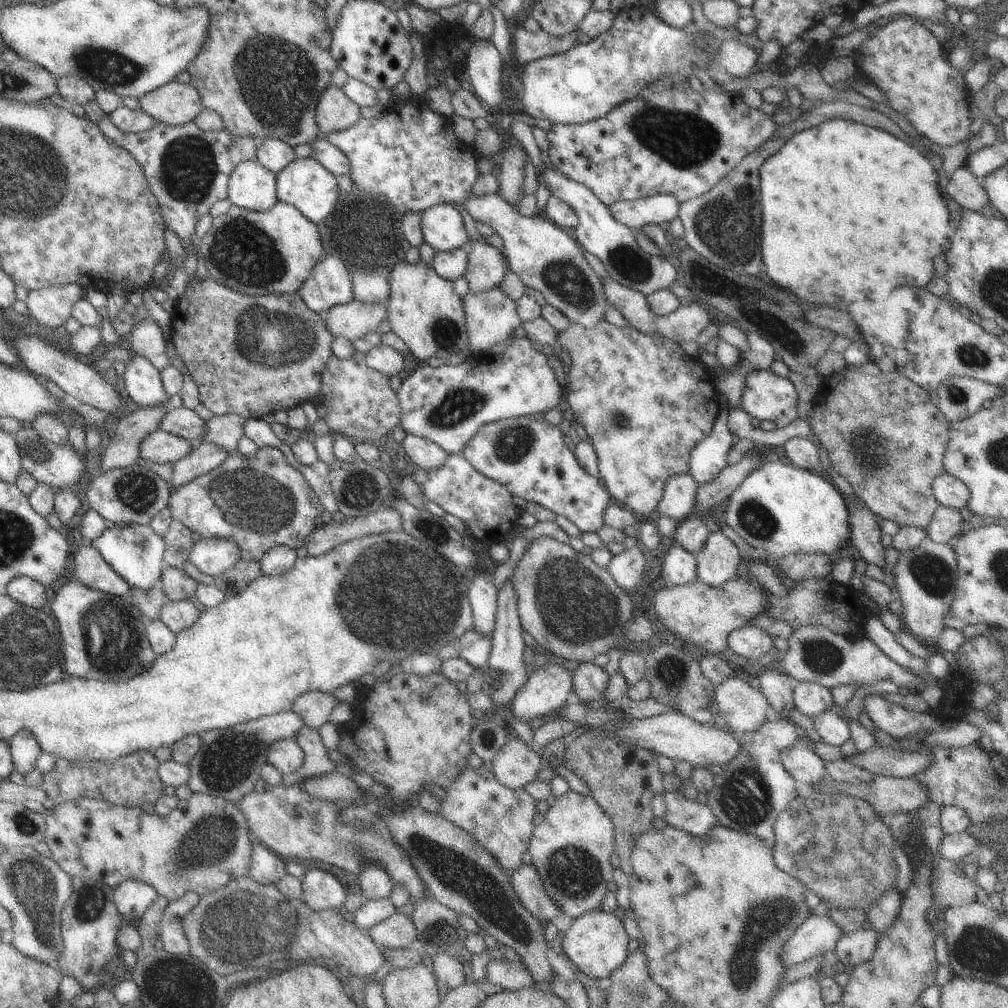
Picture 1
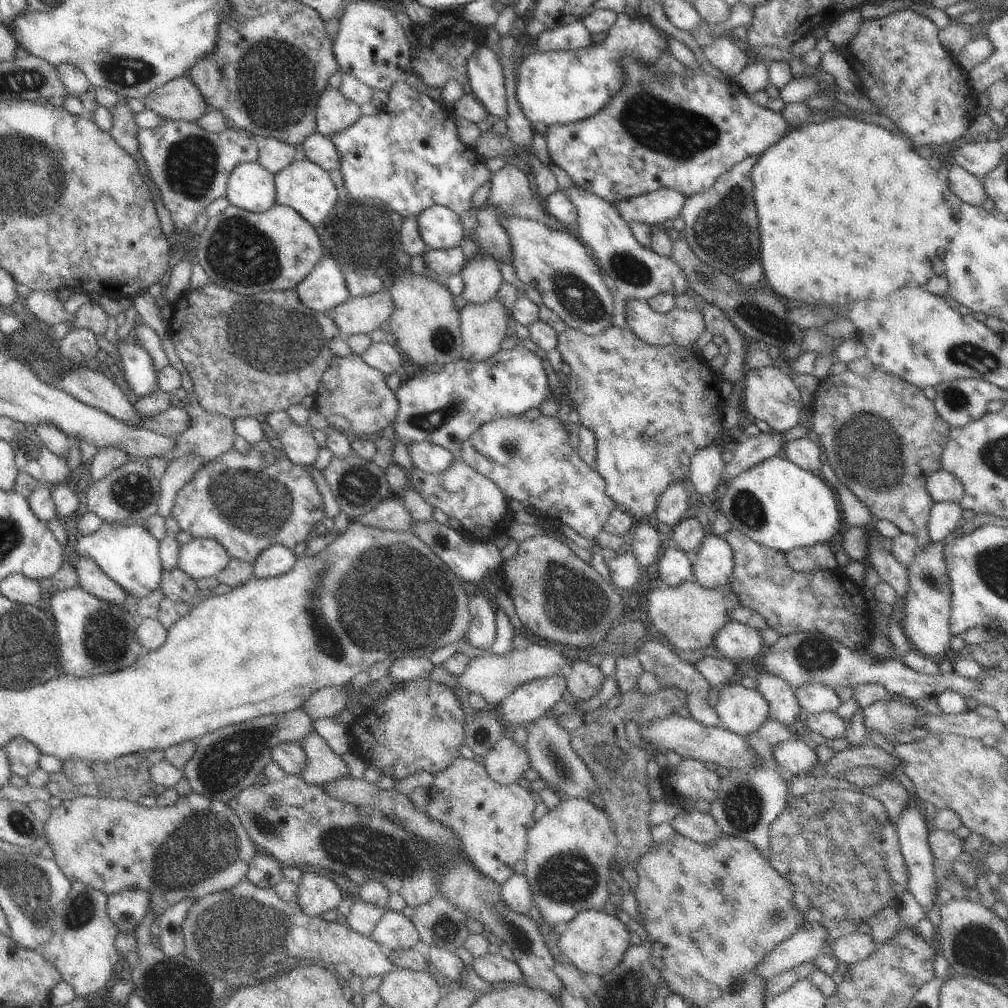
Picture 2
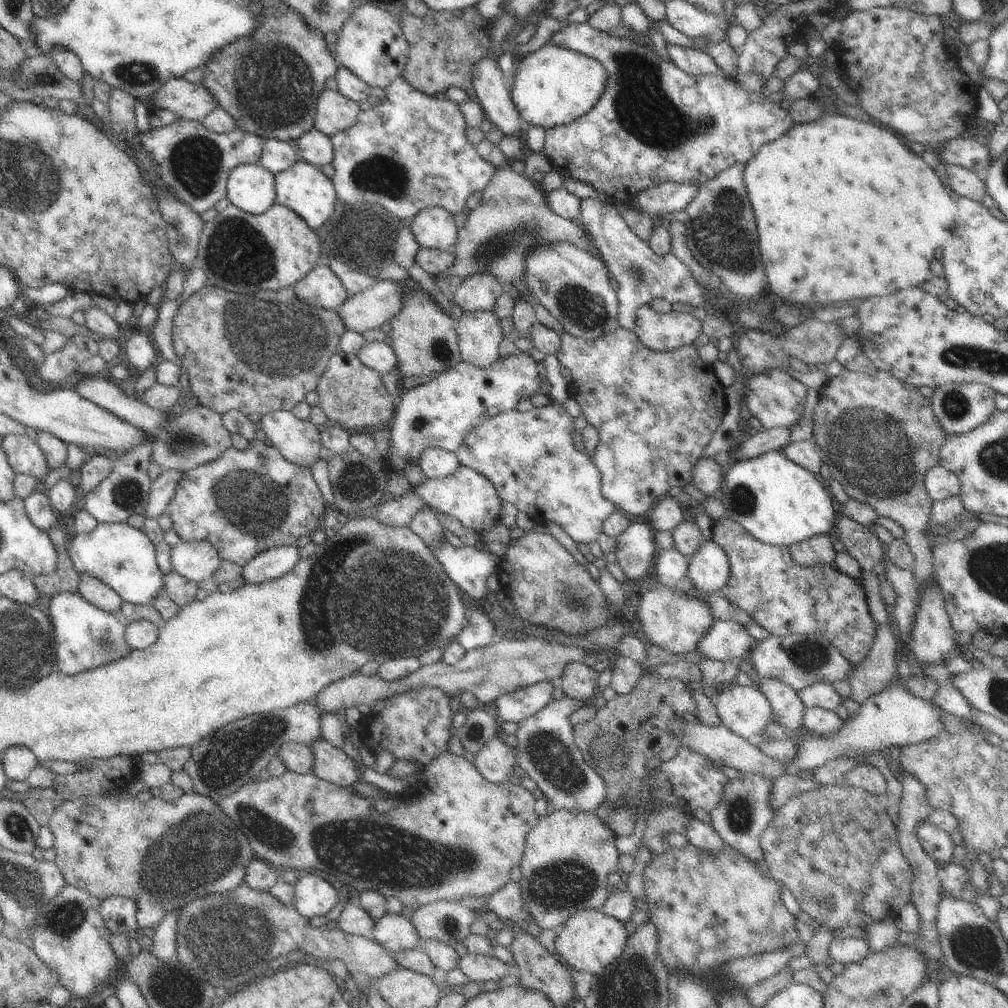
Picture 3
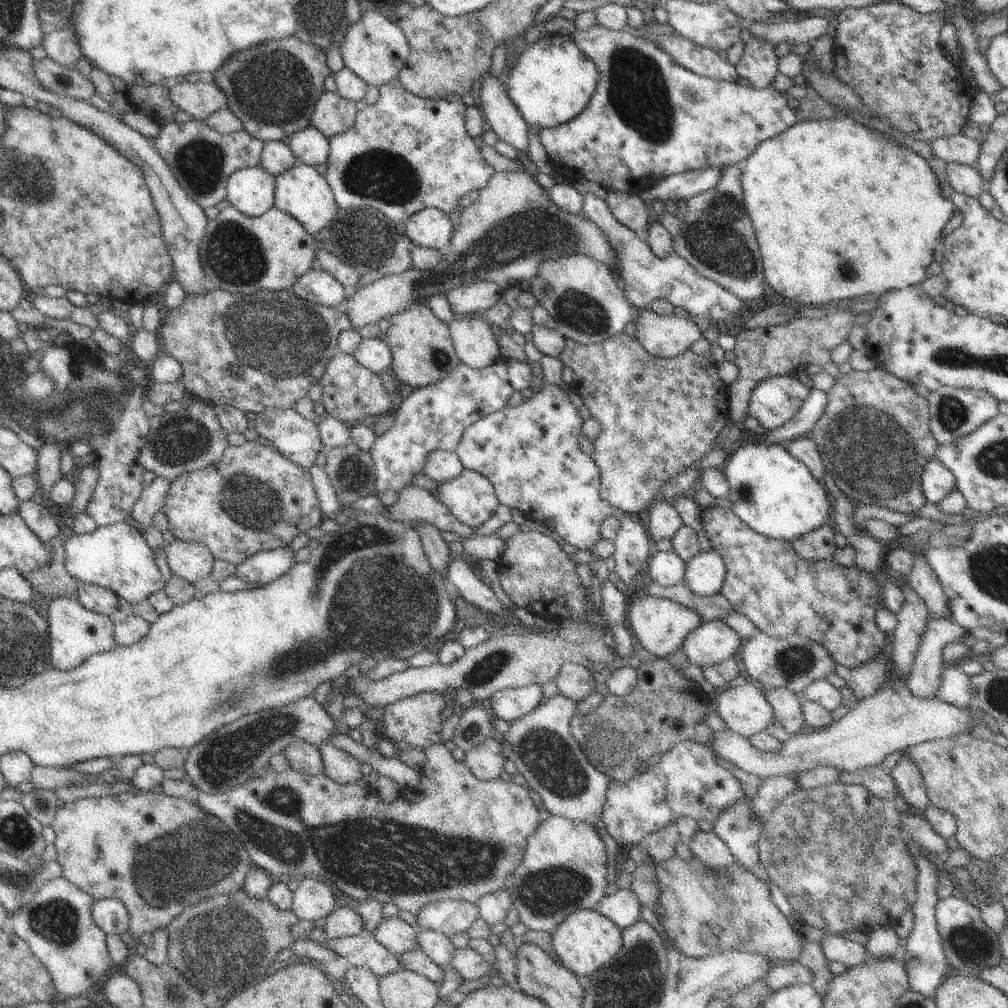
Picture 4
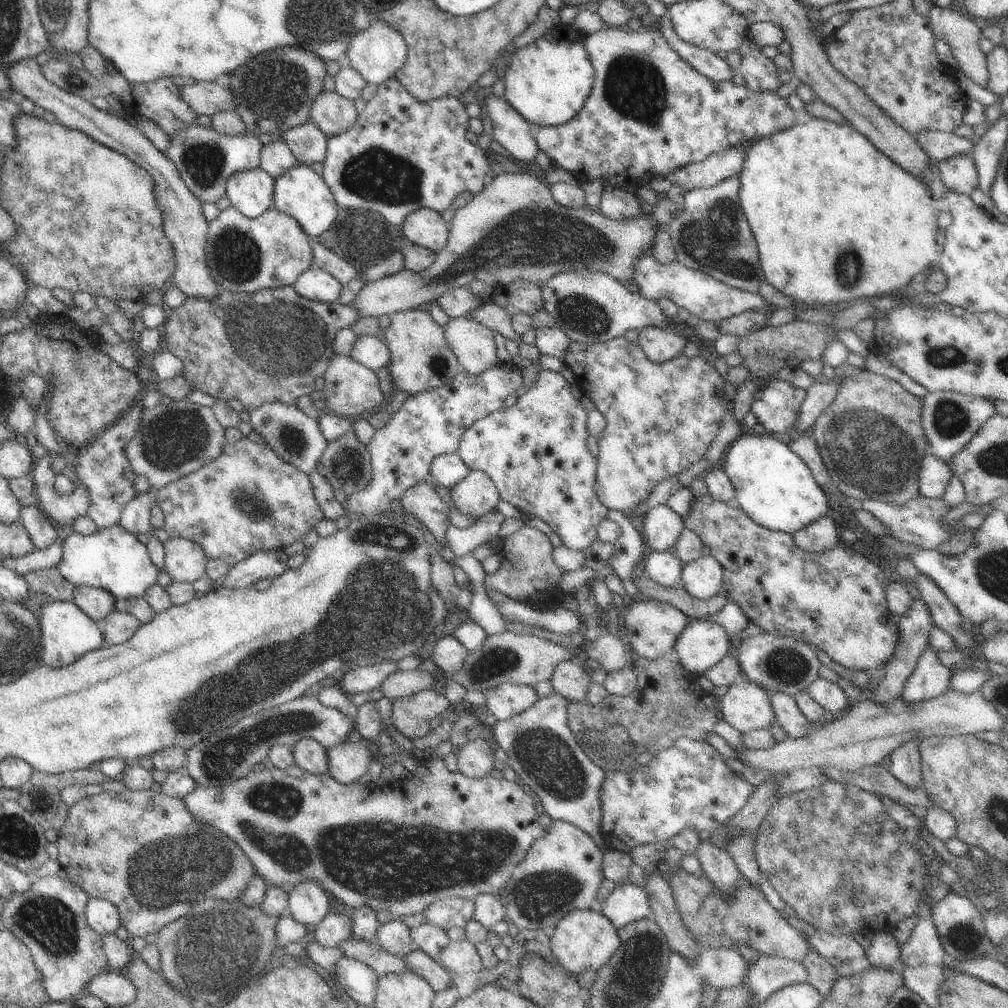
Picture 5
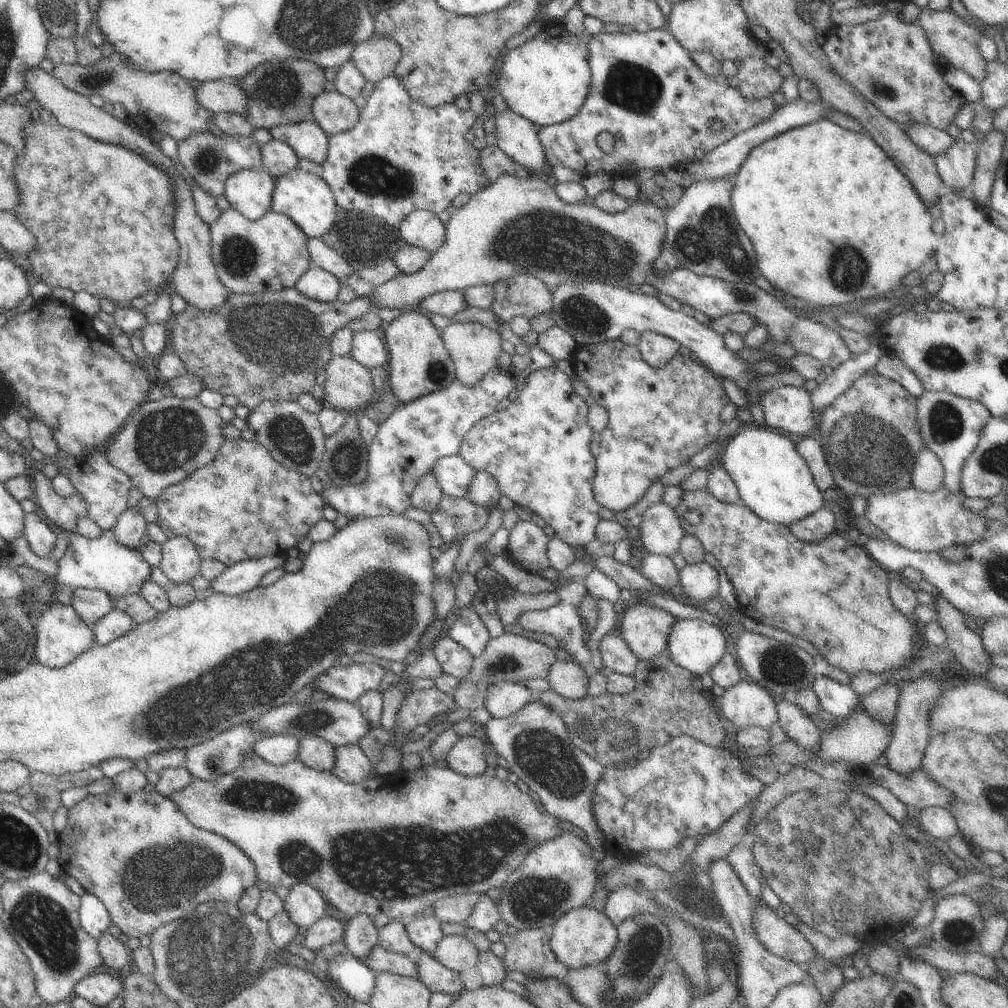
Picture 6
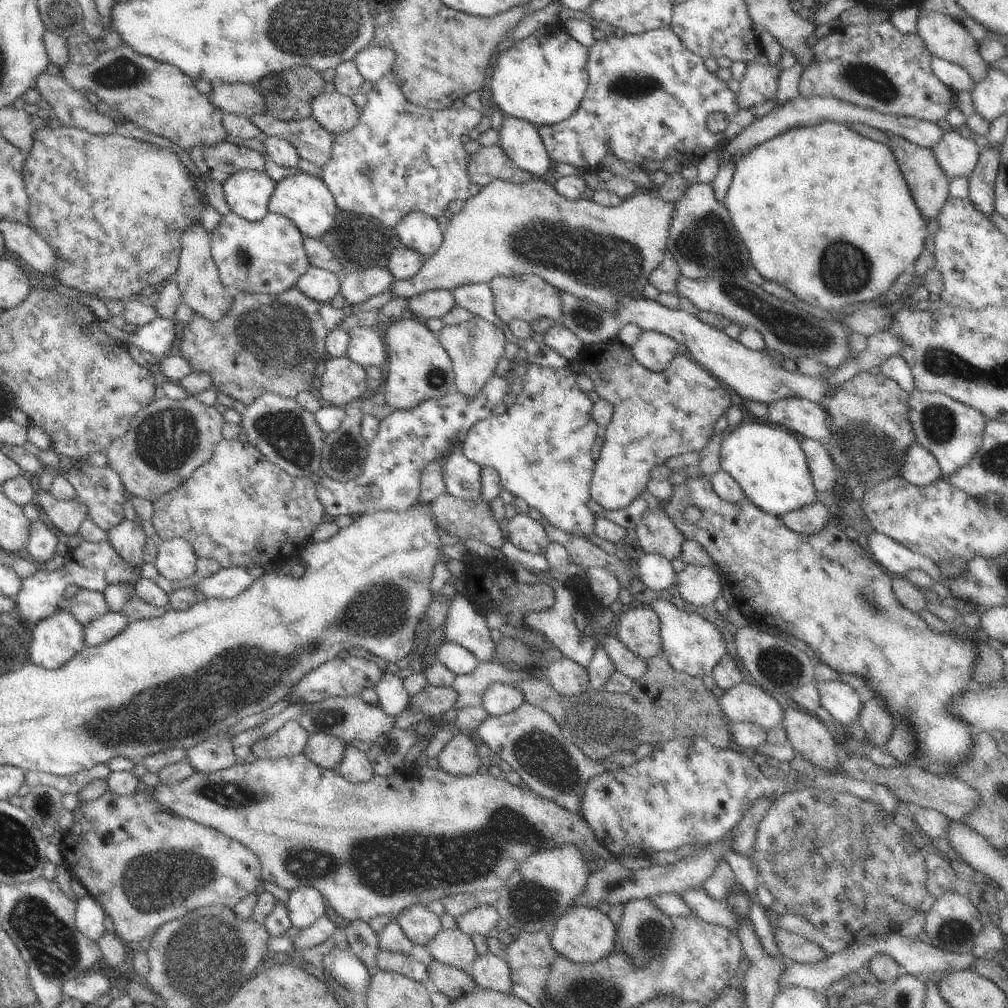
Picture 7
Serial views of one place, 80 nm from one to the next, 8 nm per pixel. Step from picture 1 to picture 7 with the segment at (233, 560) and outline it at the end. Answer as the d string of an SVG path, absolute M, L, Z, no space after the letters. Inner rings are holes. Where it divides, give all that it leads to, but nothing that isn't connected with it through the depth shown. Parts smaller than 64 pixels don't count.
M175 537L159 543L158 548L155 566L160 575L183 584L194 577L197 557L190 542Z

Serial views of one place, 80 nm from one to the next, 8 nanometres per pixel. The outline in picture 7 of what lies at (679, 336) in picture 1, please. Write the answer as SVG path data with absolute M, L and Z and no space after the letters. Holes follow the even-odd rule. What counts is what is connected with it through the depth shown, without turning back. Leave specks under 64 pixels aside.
M646 330L637 339L630 347L632 356L651 372L666 370L679 353L679 343L666 334Z

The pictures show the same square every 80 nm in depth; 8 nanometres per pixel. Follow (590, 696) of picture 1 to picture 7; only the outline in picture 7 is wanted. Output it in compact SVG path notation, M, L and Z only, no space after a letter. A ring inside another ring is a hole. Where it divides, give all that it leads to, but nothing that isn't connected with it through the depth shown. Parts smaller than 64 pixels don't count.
M563 657L545 669L545 675L557 694L564 697L584 695L589 689L587 668Z

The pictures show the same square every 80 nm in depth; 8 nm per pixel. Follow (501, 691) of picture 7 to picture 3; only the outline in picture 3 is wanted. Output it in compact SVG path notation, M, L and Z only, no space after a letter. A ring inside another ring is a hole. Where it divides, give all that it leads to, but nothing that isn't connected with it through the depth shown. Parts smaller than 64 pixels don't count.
M542 681L499 696L491 706L493 714L506 722L520 722L540 712L550 701L557 681Z

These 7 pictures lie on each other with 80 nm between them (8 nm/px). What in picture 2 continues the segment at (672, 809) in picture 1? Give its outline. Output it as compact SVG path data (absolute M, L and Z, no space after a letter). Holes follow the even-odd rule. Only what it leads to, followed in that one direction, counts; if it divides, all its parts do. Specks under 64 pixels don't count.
M682 808L671 820L671 826L676 833L699 843L713 841L722 833L710 812L700 812L697 809L685 810Z

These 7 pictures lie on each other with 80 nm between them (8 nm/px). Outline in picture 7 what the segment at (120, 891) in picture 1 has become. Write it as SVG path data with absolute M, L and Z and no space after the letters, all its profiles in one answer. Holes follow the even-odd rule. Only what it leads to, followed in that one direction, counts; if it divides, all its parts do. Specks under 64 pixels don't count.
M88 894L77 902L74 926L92 942L98 942L105 932L106 915L100 902Z

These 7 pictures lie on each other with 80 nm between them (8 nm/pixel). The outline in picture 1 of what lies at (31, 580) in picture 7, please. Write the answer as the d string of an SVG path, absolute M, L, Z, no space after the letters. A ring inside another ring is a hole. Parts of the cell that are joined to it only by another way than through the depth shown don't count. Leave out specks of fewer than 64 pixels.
M150 524L109 525L99 539L88 543L98 547L104 560L134 589L151 589L161 580L162 571L167 567L163 559L165 540Z

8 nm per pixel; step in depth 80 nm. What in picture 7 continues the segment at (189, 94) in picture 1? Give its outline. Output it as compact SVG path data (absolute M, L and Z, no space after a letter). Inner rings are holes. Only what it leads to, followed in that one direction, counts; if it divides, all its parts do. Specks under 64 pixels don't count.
M216 82L207 98L224 115L235 113L249 118L255 114L265 114L268 110L266 98L251 83Z

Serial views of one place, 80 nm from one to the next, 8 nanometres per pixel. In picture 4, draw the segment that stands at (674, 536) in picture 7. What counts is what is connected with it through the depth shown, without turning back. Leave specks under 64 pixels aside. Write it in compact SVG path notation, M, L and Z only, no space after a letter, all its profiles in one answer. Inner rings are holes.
M666 500L655 501L649 508L648 534L661 547L667 544L683 525L680 513Z

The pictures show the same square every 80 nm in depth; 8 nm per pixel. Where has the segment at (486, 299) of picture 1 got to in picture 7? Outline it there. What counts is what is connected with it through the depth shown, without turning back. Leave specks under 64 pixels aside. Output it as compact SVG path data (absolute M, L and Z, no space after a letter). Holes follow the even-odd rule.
M476 315L472 320L466 320L462 324L445 325L439 335L439 342L452 360L454 390L464 394L468 402L472 402L472 398L478 396L478 392L495 373L500 359L505 356L507 341L504 332L496 324Z

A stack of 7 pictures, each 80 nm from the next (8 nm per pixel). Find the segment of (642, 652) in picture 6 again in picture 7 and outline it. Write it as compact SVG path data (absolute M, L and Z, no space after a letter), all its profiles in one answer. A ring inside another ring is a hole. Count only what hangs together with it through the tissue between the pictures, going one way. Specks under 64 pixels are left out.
M631 606L620 616L616 638L641 660L648 661L662 651L661 622L651 607Z

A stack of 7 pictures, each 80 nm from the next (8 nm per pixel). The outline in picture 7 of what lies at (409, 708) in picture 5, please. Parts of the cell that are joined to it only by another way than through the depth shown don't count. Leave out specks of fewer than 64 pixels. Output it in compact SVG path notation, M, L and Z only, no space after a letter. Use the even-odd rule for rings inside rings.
M427 685L424 690L411 698L412 710L422 712L428 718L443 716L458 700L458 692L453 687Z

